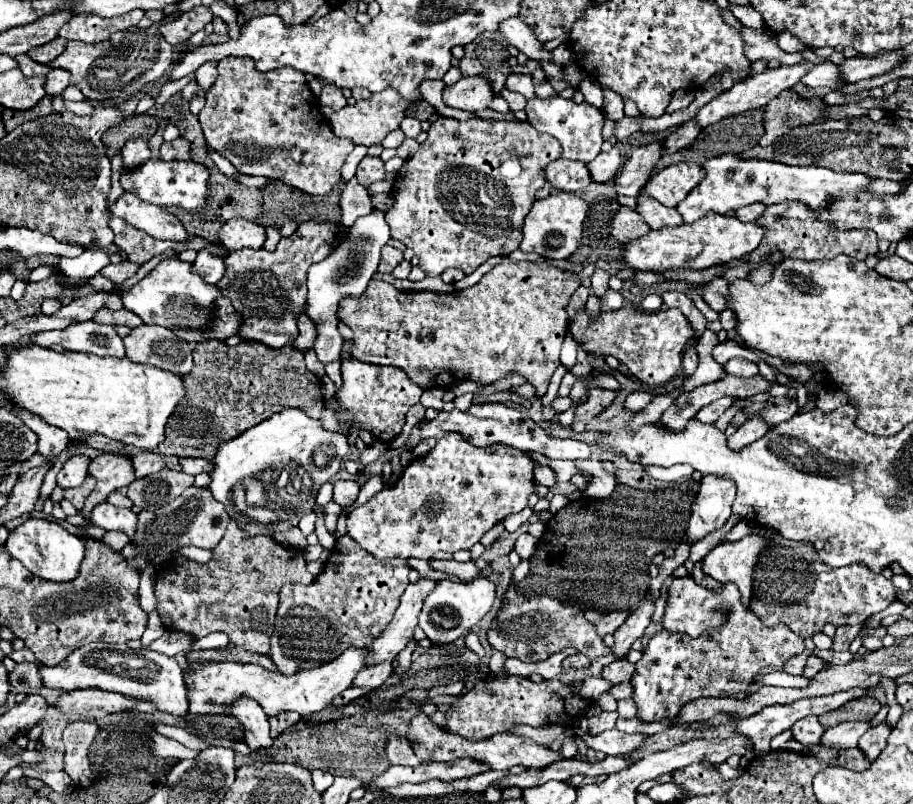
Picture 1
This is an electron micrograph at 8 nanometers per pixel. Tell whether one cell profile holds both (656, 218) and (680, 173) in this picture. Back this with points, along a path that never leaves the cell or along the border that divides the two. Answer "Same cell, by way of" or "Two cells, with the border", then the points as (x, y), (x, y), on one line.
Two cells, with the border (642, 193), (645, 196), (648, 196), (649, 198), (654, 198), (663, 206), (669, 208), (676, 208)

